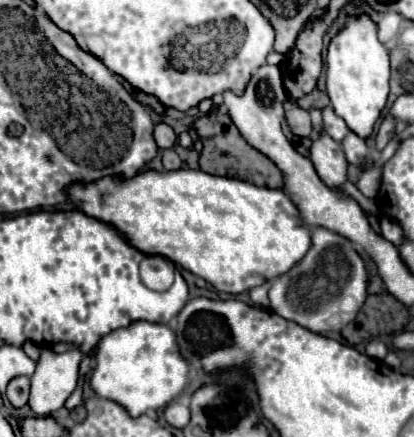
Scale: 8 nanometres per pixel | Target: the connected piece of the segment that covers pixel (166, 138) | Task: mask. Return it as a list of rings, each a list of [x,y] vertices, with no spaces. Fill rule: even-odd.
[[[159,122],[159,124],[155,126],[155,142],[157,142],[157,146],[163,148],[163,150],[173,148],[175,142],[177,142],[177,134],[173,132],[173,128],[171,128],[169,124]]]

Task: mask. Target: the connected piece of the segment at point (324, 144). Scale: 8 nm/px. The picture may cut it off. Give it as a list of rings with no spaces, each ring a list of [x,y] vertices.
[[[323,132],[311,146],[311,162],[329,188],[343,190],[343,184],[347,182],[347,160],[339,142]]]

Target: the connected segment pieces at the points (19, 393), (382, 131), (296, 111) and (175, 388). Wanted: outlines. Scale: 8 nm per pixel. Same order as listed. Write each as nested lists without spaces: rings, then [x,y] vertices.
[[[15,376],[9,386],[7,386],[7,398],[13,406],[21,408],[23,406],[23,380],[29,380],[25,376]]]
[[[385,116],[377,134],[377,148],[383,150],[387,146],[387,142],[393,138],[395,134],[395,118],[393,116]]]
[[[287,100],[285,112],[287,112],[287,122],[289,122],[295,136],[305,136],[305,138],[311,136],[313,126],[311,126],[311,116],[309,116],[307,110],[301,110],[291,100]]]
[[[133,322],[127,328],[103,336],[97,348],[97,366],[91,376],[91,386],[99,396],[125,406],[131,416],[167,406],[189,384],[187,374],[191,372],[191,366],[183,358],[177,336],[167,324]]]

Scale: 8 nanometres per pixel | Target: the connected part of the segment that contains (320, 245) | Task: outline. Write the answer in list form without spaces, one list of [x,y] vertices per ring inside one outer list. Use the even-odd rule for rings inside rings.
[[[325,228],[313,230],[313,244],[311,244],[311,250],[307,252],[305,260],[301,260],[301,264],[297,264],[285,276],[279,276],[269,290],[269,300],[271,300],[273,312],[311,332],[341,330],[347,322],[351,322],[357,316],[365,298],[367,298],[365,262],[357,254],[353,242],[349,242],[341,234],[329,232]],[[345,298],[351,300],[349,312],[341,312],[341,302]]]

